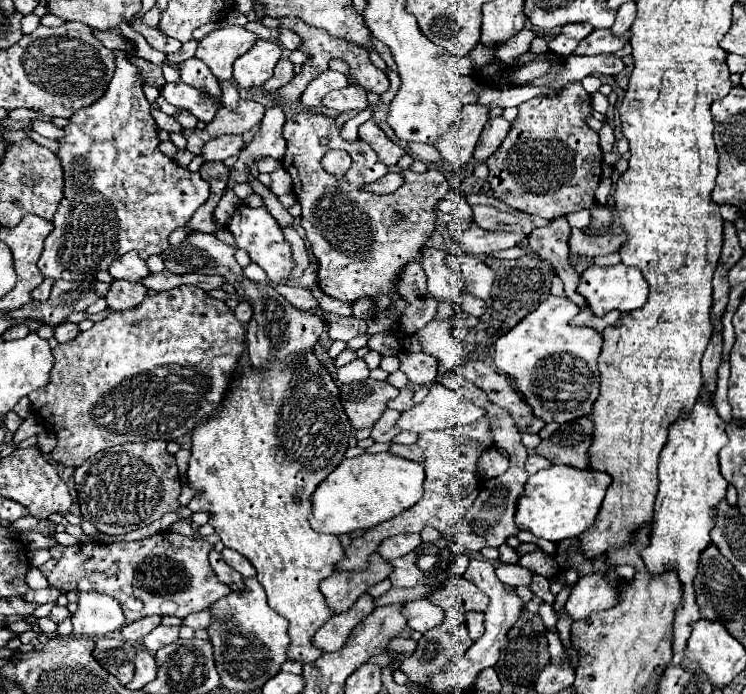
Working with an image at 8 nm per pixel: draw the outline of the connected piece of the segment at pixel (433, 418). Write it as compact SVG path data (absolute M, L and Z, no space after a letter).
M435 383L429 395L409 411L403 411L397 427L401 431L437 431L455 425L469 425L483 417L485 411L473 401L461 397L457 391Z

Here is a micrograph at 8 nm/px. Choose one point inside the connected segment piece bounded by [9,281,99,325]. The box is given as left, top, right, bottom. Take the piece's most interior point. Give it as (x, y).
(67, 297)

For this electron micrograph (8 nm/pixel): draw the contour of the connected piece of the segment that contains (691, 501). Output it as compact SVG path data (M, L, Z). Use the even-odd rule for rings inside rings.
M699 401L689 415L683 415L671 425L669 441L659 457L659 493L653 505L649 547L641 551L641 559L651 575L675 571L683 587L683 599L673 621L671 667L677 667L683 659L683 649L691 633L689 623L699 619L699 607L695 603L695 575L699 569L699 555L711 545L709 533L713 529L715 509L725 499L727 491L727 481L721 477L717 461L717 455L725 445L725 421L717 415L713 403Z

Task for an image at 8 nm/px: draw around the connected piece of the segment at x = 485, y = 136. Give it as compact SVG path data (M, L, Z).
M503 117L489 119L479 137L479 143L475 147L475 153L473 153L475 161L485 161L491 153L495 153L495 147L499 147L503 143L503 139L507 137L509 127L511 127L511 123Z

